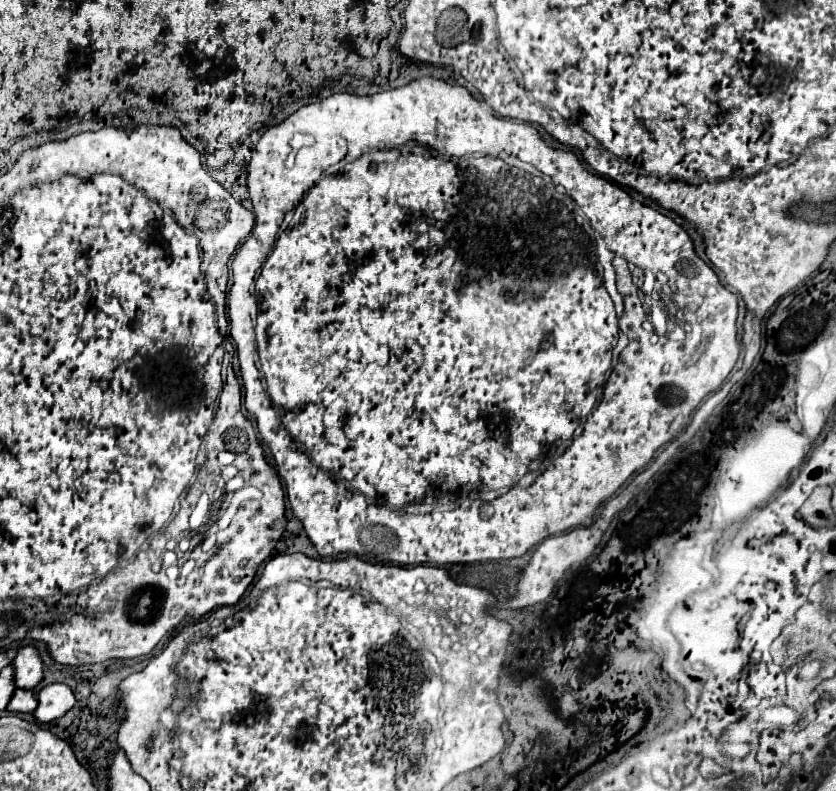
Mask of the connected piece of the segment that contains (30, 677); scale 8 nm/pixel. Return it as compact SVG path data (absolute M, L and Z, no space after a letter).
M22 646L14 660L14 686L22 690L32 690L42 680L42 660L34 646Z

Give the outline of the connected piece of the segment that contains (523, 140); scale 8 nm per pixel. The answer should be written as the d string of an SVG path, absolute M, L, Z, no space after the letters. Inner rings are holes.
M418 78L418 80L412 80L412 82L410 82L410 84L406 84L406 86L402 86L402 88L394 88L394 90L388 90L388 92L380 92L380 94L372 94L372 96L356 96L356 94L346 94L346 92L344 92L344 94L332 94L332 96L328 96L328 98L324 98L324 100L320 100L320 102L314 102L314 104L308 104L308 106L304 106L304 108L300 108L300 110L298 110L298 112L294 112L294 114L292 114L292 116L288 116L288 118L286 118L286 120L284 120L284 122L280 122L280 124L276 124L276 126L272 126L272 128L268 128L268 130L266 130L266 132L264 132L264 134L262 134L262 138L260 138L260 142L256 142L256 146L254 146L254 152L252 152L252 162L250 162L250 168L248 168L248 192L250 192L250 198L252 198L252 204L254 204L254 216L256 216L256 222L254 222L254 228L252 228L252 232L250 232L250 236L248 236L248 238L246 238L246 240L244 240L244 242L242 242L242 246L240 246L240 250L238 250L238 254L236 254L236 258L234 258L234 262L232 262L232 288L230 288L230 292L228 292L228 320L230 320L230 336L232 336L232 340L234 340L234 342L236 342L236 352L238 352L238 362L240 362L240 376L242 376L242 380L244 380L244 388L246 388L246 402L244 402L244 404L246 404L246 410L248 410L248 412L250 412L250 414L252 414L252 416L254 416L254 418L256 418L256 424L258 424L258 430L260 430L260 438L262 438L262 444L264 444L264 446L266 446L266 448L270 448L270 452L272 452L272 456L274 456L274 464L276 464L276 472L278 472L278 476L280 476L280 478L282 478L282 480L284 480L284 484L286 484L286 486L288 486L288 500L290 500L290 504L292 504L292 510L294 510L294 514L296 514L296 516L298 516L298 518L300 518L300 522L302 522L302 524L304 524L304 530L306 530L306 534L308 534L308 538L310 538L310 540L312 540L312 544L314 544L314 546L316 546L316 550L318 550L318 554L322 554L322 556L332 556L332 554L342 554L342 552L350 552L350 554L356 554L356 556L372 556L372 558L374 558L374 560L378 560L378 562L382 562L382 564L398 564L398 566L408 566L408 564L458 564L458 562L482 562L482 560L506 560L506 558L516 558L516 556L522 556L522 554L526 554L526 552L528 552L528 550L532 550L532 548L534 548L534 546L536 546L536 544L540 544L540 542L542 542L542 540L544 540L544 538L548 538L548 536L552 536L552 534L560 534L560 532L566 532L566 530L570 530L570 528L574 528L574 526L588 526L588 524L590 524L590 522L592 522L592 516L594 516L594 508L598 508L598 504L600 504L600 502L604 502L604 500L608 500L608 498L610 498L610 496L612 496L612 494L614 494L614 492L616 492L616 490L618 490L618 488L620 488L620 486L622 486L622 484L624 484L624 482L626 482L626 480L628 480L628 478L630 478L630 476L632 476L632 474L634 474L634 472L636 472L636 470L640 470L640 468L644 468L644 466L646 466L646 464L648 464L648 462L650 462L650 460L652 460L652 456L654 456L654 452L656 452L656 450L658 450L658 448L660 448L660 446L662 446L662 444L666 444L666 442L668 442L668 440L670 440L670 438L672 438L672 434L670 434L670 432L668 432L668 430L670 430L670 424L672 424L672 420L674 420L674 418L676 418L676 416L678 416L678 414L684 414L684 416L690 416L690 414L692 414L692 412L694 412L694 410L696 410L696 406L698 406L698 404L700 404L700 402L702 402L702 400L704 400L704 398L706 398L706 396L708 396L708 394L710 394L710 392L716 392L716 390L718 390L718 388L720 388L720 386L722 386L722 382L724 382L724 380L726 380L726 376L728 376L728 374L730 374L730 372L732 372L732 368L734 368L734 364L736 364L736 360L738 360L738 356L740 356L740 350L742 350L742 344L740 344L740 342L738 342L738 332L736 332L736 316L738 316L738 298L736 298L736 294L732 294L732 292L730 292L730 290L726 290L726 288L724 288L724 286L722 286L722 284L720 284L720 280L718 280L718 276L716 276L716 274L714 274L714 270L712 270L712 268L710 268L710 266L708 266L708 264L706 264L706 262L704 262L704 260L700 260L700 258L698 258L698 256L696 256L696 252L694 252L694 244L692 244L692 240L690 240L690 236L688 236L688 234L686 234L686 232L684 232L684 230L682 230L682 226L678 226L678 224L676 224L676 222L674 222L674 220L672 220L672 218L670 218L670 216L664 216L664 214L660 214L660 212L658 212L658 210L654 210L654 208L650 208L650 206L646 206L646 204L642 204L642 202L638 202L638 200L634 200L634 198L632 198L632 196L630 196L630 194L628 194L628 190L624 190L624 188L622 188L622 186L618 186L618 184L616 184L616 182L612 182L612 180L606 180L606 178L602 178L602 176L598 176L598 174L592 174L592 172L590 172L590 170L586 170L586 166L584 166L584 164L582 164L582 162L580 162L580 160L578 160L578 158L576 158L576 156L574 156L574 154L572 154L572 152L568 152L568 150L558 150L558 148L552 148L552 146L546 146L546 144L544 144L544 142L542 142L542 140L540 140L540 136L538 136L538 132L536 132L536 134L534 134L534 132L536 132L536 130L534 130L534 128L532 128L532 126L530 126L530 124L526 124L526 122L516 122L516 120L510 120L510 118L502 118L502 116L496 116L496 114L494 114L494 112L492 112L492 108L490 108L490 106L488 106L488 104L486 104L486 102L478 102L478 100L476 100L476 98L472 98L472 94L470 94L470 92L468 92L468 90L466 90L466 88L464 88L464 86L456 86L456 84L448 84L448 82L444 82L444 80L438 80L438 78ZM340 160L348 160L348 162L350 162L350 160L354 160L354 162L350 162L350 164L346 164L346 166L344 166L344 170L342 170L342 172L338 172L338 174L334 174L334 176L328 176L328 178L324 178L324 176L326 176L326 170L328 170L328 168L330 168L330 166L336 166L336 164L338 164L338 162L340 162ZM288 210L294 210L294 218L292 218L292 222L290 222L290 226L288 226L288 230L284 230L284 232L282 232L282 236L280 236L280 238L278 238L278 240L276 240L276 232L278 232L278 228L280 228L280 224L282 224L282 218L284 218L284 214L286 214L286 212L288 212ZM600 256L606 256L606 258L610 258L610 260L612 260L612 264L614 264L614 274L616 274L616 286L618 286L618 292L620 292L620 294L622 294L622 298L624 298L624 314L622 314L622 316L620 316L620 318L616 318L616 312L614 312L614 304L612 304L612 300L610 300L610 296L608 296L608 292L606 292L606 288L604 288L604 280L600 280L600 278L601 278L601 279L602 279L602 278L604 278L604 266L602 266L602 267L601 267L601 268L598 268L598 263L599 263L599 258L600 258ZM262 264L264 264L264 268L262 268L262 270L260 270L260 276L258 276L258 278L256 278L256 294L258 294L258 296L254 296L254 294L252 294L252 286L254 286L254 274L256 274L256 270L258 270L258 268L260 268L260 266L262 266ZM635 266L636 266L636 267L638 267L638 268L641 268L641 269L642 269L642 270L643 270L643 272L644 272L644 273L645 273L645 269L648 269L648 270L649 270L649 271L651 271L651 272L652 272L652 273L653 273L653 274L654 274L654 275L666 275L666 276L668 276L668 278L670 278L670 284L672 284L672 286L674 286L674 288L676 288L676 290L680 290L680 292L689 292L689 293L688 293L688 294L689 294L689 295L688 295L688 294L686 294L686 295L687 295L687 296L682 296L682 309L680 309L680 308L679 308L679 307L678 307L678 310L679 310L679 314L678 314L678 315L677 315L677 326L676 326L676 327L675 327L675 328L674 328L674 329L673 329L673 330L672 330L672 331L670 331L670 332L668 332L668 333L667 333L667 334L666 334L666 338L660 338L660 340L658 340L658 342L650 342L650 338L652 338L652 334L650 334L650 336L648 336L648 332L646 332L646 330L644 330L644 328L642 328L642 326L640 326L640 324L642 324L642 320L644 320L644 314L642 314L642 312L640 312L640 308L642 308L642 300L640 300L640 296L638 296L638 288L636 288L636 286L634 286L634 282L630 282L630 276L632 276L632 274L630 274L630 269L631 269L631 268L634 268L634 267L635 267ZM518 270L520 270L520 274L518 274L518 276L520 276L520 278L518 278L518 280L520 280L520 282L518 282L518 280L514 280L514 276L516 276L516 272L518 272ZM520 286L526 286L526 288L530 288L530 290L532 290L532 298L526 298L526 300L522 300L522 302L516 302L516 300L514 300L514 296L518 296L518 292L520 292ZM256 363L262 363L262 366L264 366L264 374L266 374L266 380L268 380L268 390L270 390L270 396L272 396L272 402L274 402L274 404L276 404L276 406L278 406L278 408L280 408L280 416L282 416L282 418L280 418L280 416L278 416L278 414L276 414L276 412L274 412L274 408L272 408L272 404L270 404L270 396L268 396L268 392L266 392L266 390L264 390L264 386L262 386L262 380L260 380L260 372L258 372L258 368L256 368ZM584 416L588 416L588 418L586 418L586 422L584 422L584 432L582 432L582 436L580 436L580 438L574 438L574 440L572 440L572 444L570 444L570 446L568 446L568 448L566 448L566 450L564 450L564 452L562 452L562 454L560 454L560 456L558 456L558 458L556 458L556 460L554 460L554 464L550 464L550 466L548 466L548 468L546 468L546 470L544 470L544 472L542 472L542 474L540 474L540 476L538 476L538 478L536 478L536 480L534 480L534 482L532 482L532 484L530 484L530 486L526 486L526 488L524 488L524 486L518 486L518 480L520 480L520 478L522 478L522 476L524 476L524 474L526 474L526 472L528 472L528 470L530 470L530 464L532 464L532 462L534 462L534 460L538 460L538 458L540 458L540 456L542 456L542 452L544 452L544 448L546 448L546 446L548 446L548 444L560 444L560 442L564 442L564 440L570 440L570 438L572 438L572 434L574 434L574 430L576 430L576 428L578 428L578 424L580 424L580 420L582 420L582 418L584 418ZM286 431L287 431L287 432L288 432L288 433L289 433L289 435L290 435L290 436L291 436L291 437L292 437L292 438L293 438L293 439L294 439L294 440L295 440L295 441L296 441L296 444L294 444L294 440L292 440L292 442L290 442L290 446L288 446L288 438L286 438L286 436L284 436L284 433L285 433L285 432L286 432ZM602 464L606 464L606 472L604 472L604 474L602 474L602 472L600 472L600 474L592 474L592 470L602 470ZM500 488L510 488L510 490L508 490L508 492L506 492L506 494L502 494L502 496L498 496L498 498L494 498L494 500L492 500L492 504L494 504L494 510L496 510L496 512L494 512L494 516L492 516L492 518L490 518L490 520L482 520L482 518L480 518L480 516L478 516L478 510L480 510L480 500L474 500L474 498L478 498L478 496L480 496L480 494L484 494L484 492L488 492L488 490L500 490ZM470 498L472 498L472 500L474 500L474 502L464 502L464 504L462 504L462 506L458 506L458 508L454 508L454 510L448 510L448 512L428 512L428 514L422 514L422 512L418 512L418 510L402 510L402 508L404 508L404 506L412 506L412 504L420 504L420 502L422 502L422 500L438 500L438 502L462 502L462 500L470 500Z

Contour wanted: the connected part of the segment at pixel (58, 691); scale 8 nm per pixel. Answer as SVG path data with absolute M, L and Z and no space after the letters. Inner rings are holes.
M50 684L38 692L38 708L34 710L34 718L40 724L50 724L56 718L64 716L74 706L74 694L66 684Z

